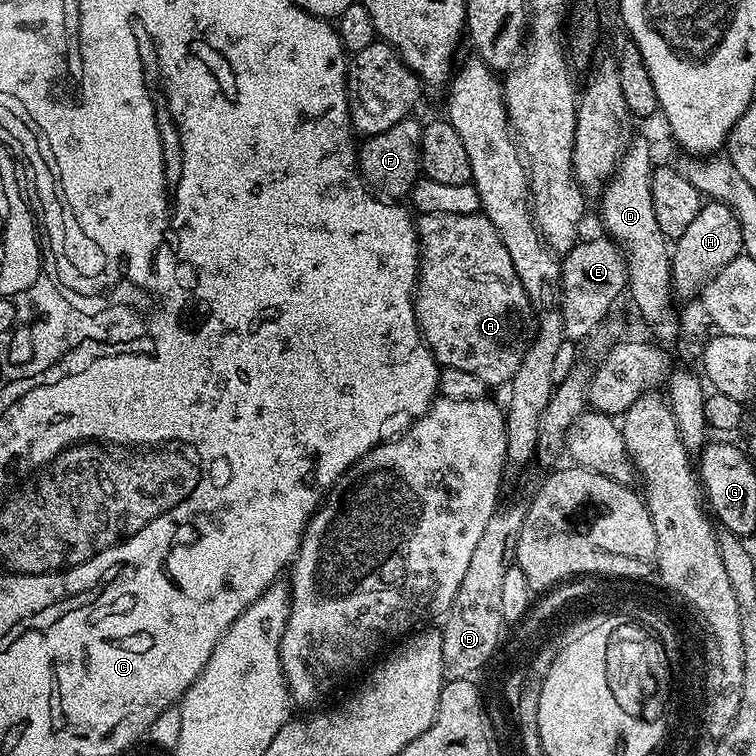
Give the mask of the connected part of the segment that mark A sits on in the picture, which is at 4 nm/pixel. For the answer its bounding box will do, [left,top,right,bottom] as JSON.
[414,212,530,386]

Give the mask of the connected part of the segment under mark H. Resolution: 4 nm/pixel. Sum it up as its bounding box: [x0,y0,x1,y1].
[670,202,742,297]

